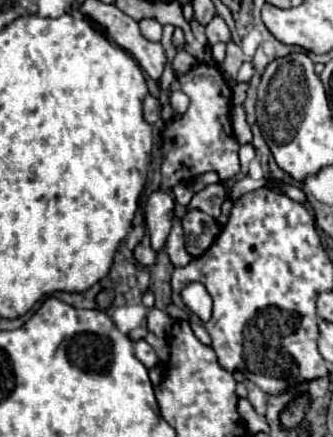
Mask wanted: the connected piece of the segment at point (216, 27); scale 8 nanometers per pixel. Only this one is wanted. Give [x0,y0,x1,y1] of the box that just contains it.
[206,16,230,46]

